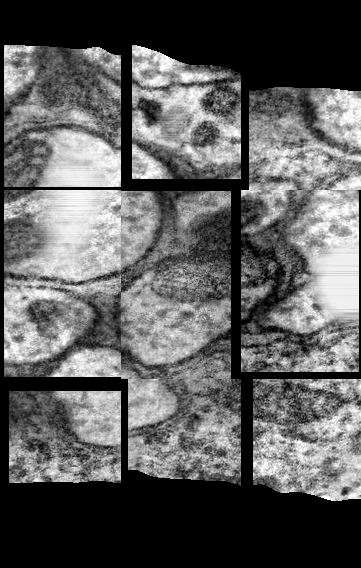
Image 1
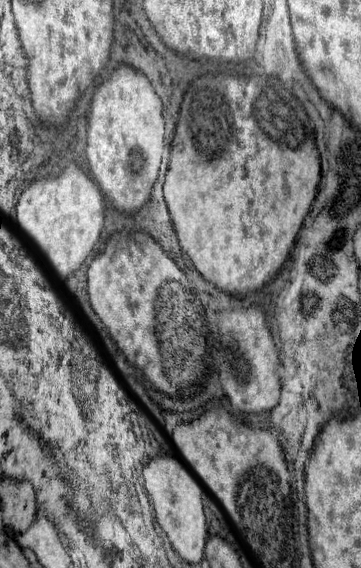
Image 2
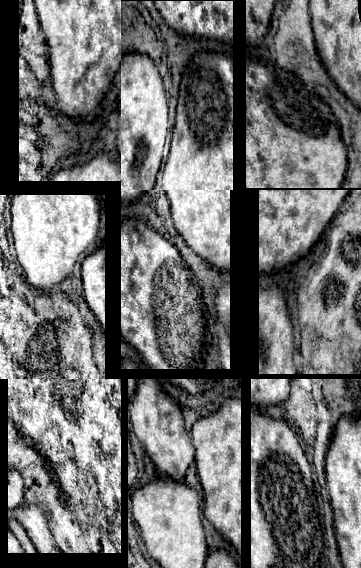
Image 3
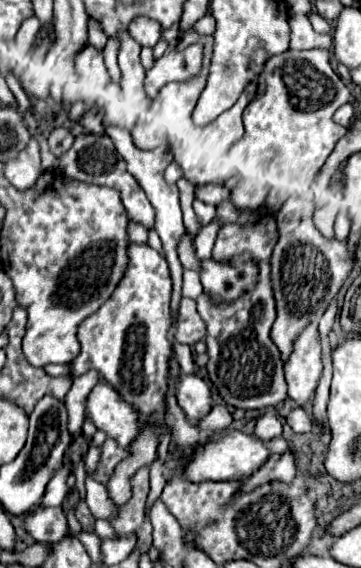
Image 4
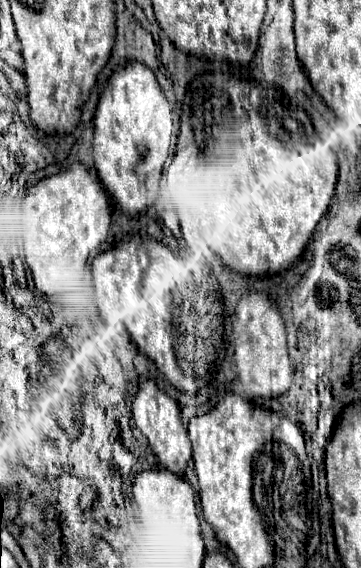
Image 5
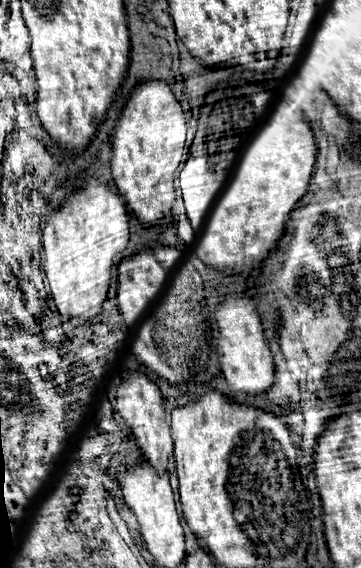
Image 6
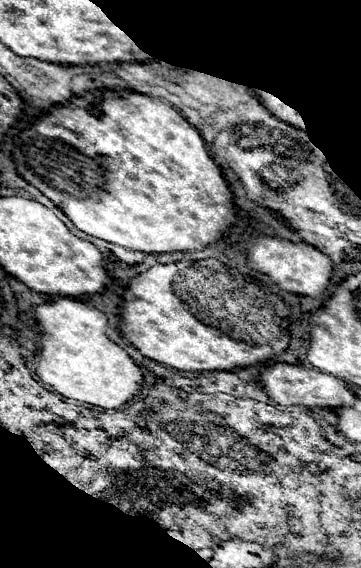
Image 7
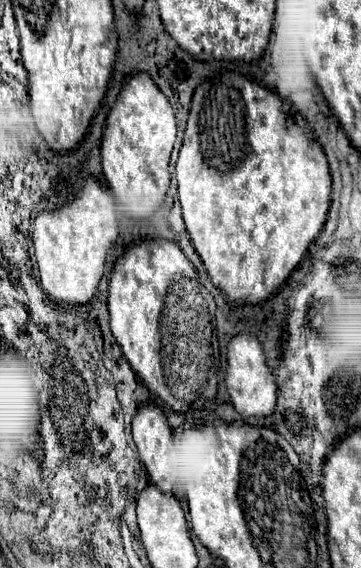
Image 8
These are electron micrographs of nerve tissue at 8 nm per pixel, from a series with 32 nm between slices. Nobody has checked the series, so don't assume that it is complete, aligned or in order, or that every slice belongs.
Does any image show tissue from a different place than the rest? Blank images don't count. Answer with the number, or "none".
4

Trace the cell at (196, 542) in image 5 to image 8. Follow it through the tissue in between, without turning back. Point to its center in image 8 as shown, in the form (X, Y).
(163, 529)

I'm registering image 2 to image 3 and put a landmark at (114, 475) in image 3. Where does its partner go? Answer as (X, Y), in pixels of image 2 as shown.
(125, 468)

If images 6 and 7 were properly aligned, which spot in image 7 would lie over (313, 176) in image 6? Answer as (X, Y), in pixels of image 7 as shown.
(187, 117)

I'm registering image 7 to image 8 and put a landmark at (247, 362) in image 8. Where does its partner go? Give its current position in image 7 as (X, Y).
(279, 258)

